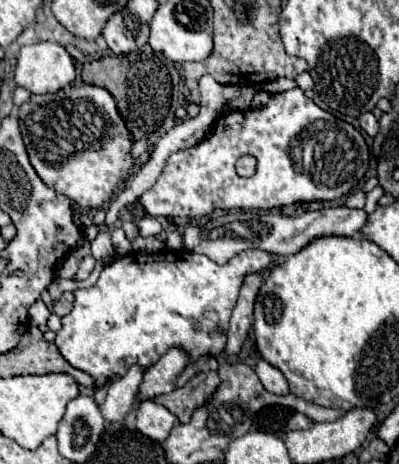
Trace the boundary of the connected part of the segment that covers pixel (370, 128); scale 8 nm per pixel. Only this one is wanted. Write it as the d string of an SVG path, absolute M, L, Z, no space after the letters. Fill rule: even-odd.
M367 112L367 114L361 114L359 116L359 124L361 124L361 128L373 138L375 134L377 134L377 130L379 130L379 124L377 124L377 120L375 120L375 116L371 114L371 112Z

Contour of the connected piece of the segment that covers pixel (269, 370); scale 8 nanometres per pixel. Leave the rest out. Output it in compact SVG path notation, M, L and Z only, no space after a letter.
M261 358L257 360L255 372L257 372L257 376L259 376L259 380L261 380L261 384L263 384L263 388L267 392L277 394L277 396L289 394L289 386L287 386L285 376L277 368L273 368L271 364L267 364L265 360L261 360Z

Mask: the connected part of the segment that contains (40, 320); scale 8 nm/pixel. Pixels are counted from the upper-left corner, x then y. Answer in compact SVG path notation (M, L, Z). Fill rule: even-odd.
M40 299L38 300L28 311L29 321L31 325L36 327L40 325L46 325L50 312L48 311L44 302Z

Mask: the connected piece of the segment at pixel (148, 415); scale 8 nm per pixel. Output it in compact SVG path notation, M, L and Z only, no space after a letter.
M145 400L139 404L139 408L137 408L137 430L143 436L161 444L175 426L177 426L177 416L171 414L165 406L161 406L153 400Z

